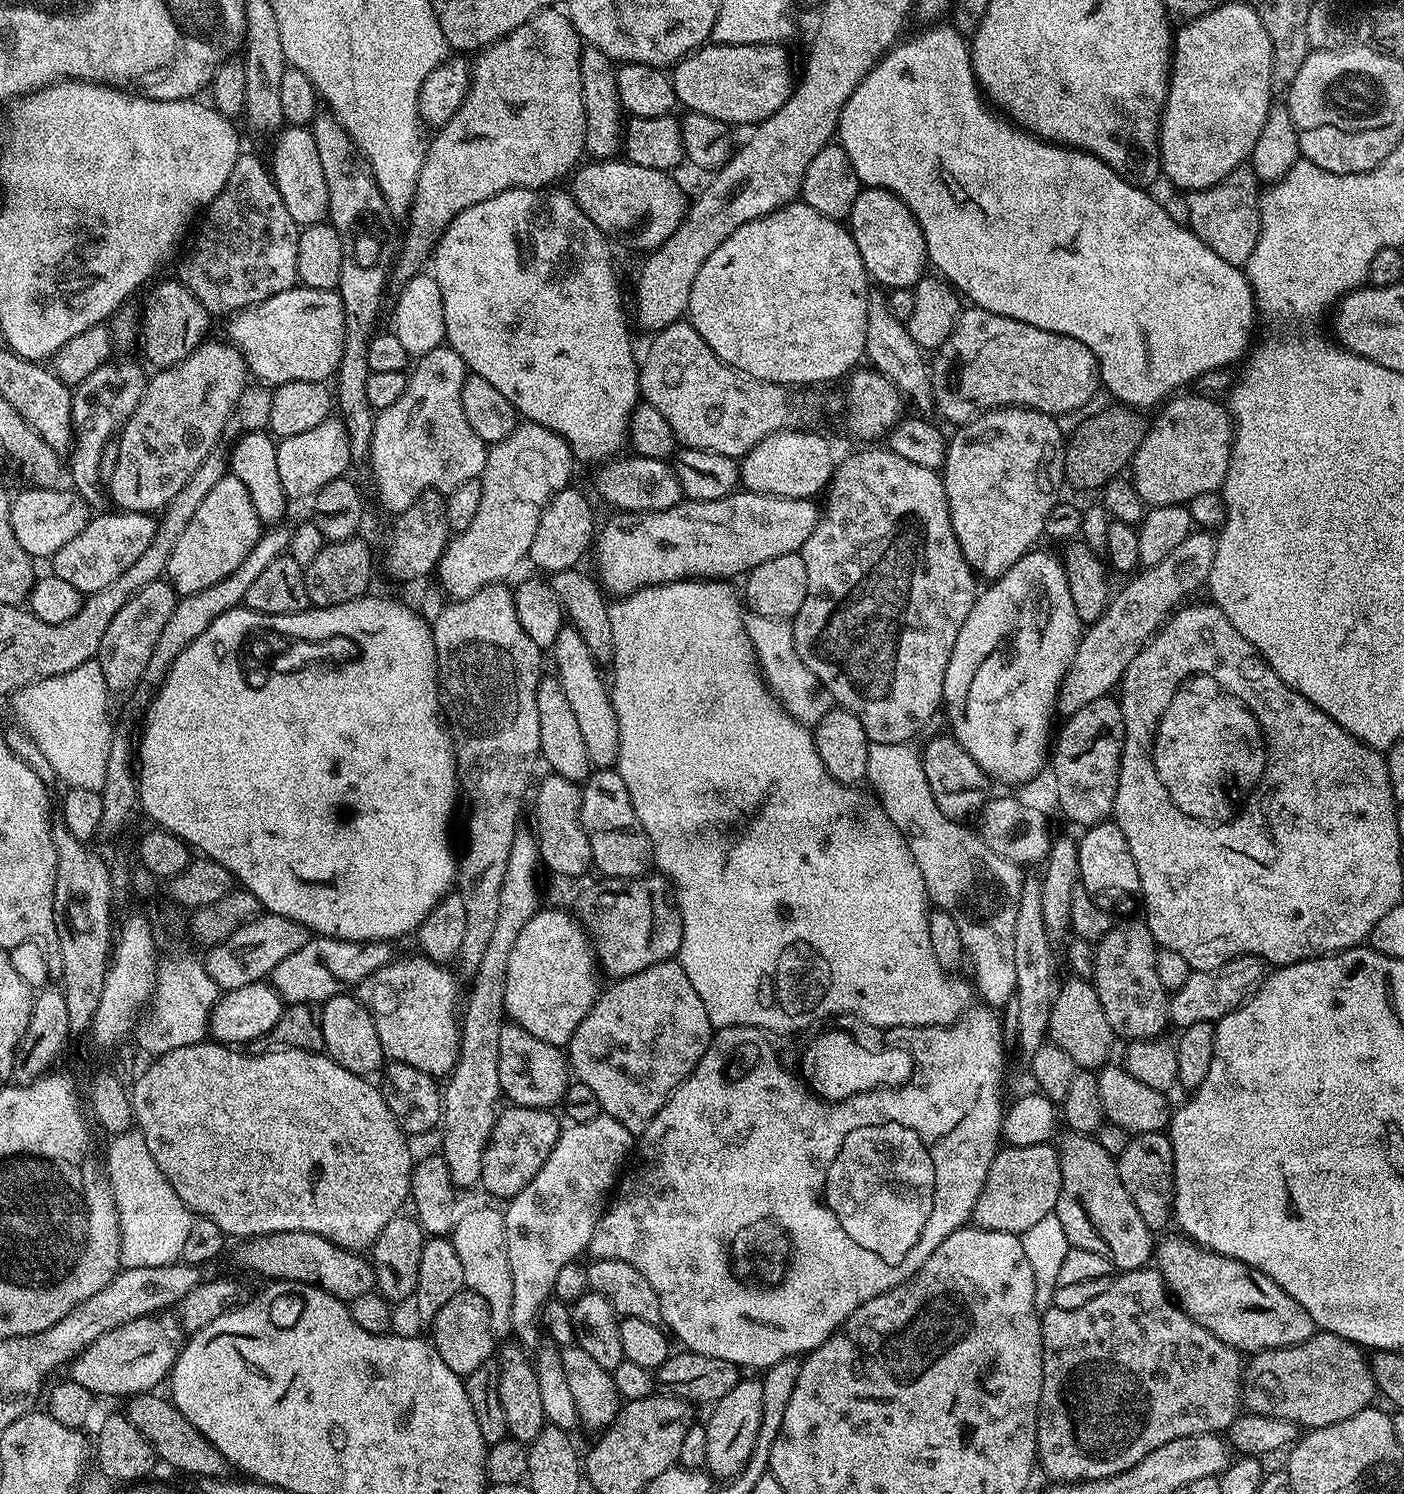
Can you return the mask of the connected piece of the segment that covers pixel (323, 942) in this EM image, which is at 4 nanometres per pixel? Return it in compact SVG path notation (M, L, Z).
M316 936L302 946L302 950L289 954L274 966L270 983L285 1005L323 1005L332 996L341 995L347 984L359 986L370 974L382 970L394 960L393 945L386 940L335 940L329 936Z

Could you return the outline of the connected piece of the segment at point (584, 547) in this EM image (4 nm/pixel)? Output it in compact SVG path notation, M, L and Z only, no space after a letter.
M569 486L556 493L552 497L552 501L542 510L542 518L538 518L538 530L534 533L534 542L530 542L530 550L527 559L532 560L532 564L536 568L541 568L544 574L553 572L565 572L571 568L577 567L581 562L580 559L584 555L589 555L590 549L594 544L594 537L598 532L598 523L592 517L592 504L579 492L575 486Z

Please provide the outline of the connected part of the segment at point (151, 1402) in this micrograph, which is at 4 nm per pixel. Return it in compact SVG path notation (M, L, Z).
M141 1394L127 1401L126 1415L134 1430L138 1430L138 1434L142 1434L142 1438L146 1438L150 1446L154 1446L157 1457L163 1463L165 1460L170 1467L177 1468L188 1476L196 1476L195 1478L219 1477L222 1461L212 1444L201 1432L194 1430L194 1426L190 1426L186 1418L182 1418L182 1414L174 1407L171 1399L164 1397L163 1400L156 1395L160 1394Z

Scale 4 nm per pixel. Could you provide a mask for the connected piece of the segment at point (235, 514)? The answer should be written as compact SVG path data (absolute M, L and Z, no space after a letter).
M234 475L224 476L222 482L217 482L214 490L202 498L202 506L198 506L194 518L190 518L190 526L186 526L182 538L174 542L166 573L168 583L180 596L189 596L222 582L239 570L246 554L254 550L261 531L262 522L258 510L254 510L254 502L250 502L246 486Z

